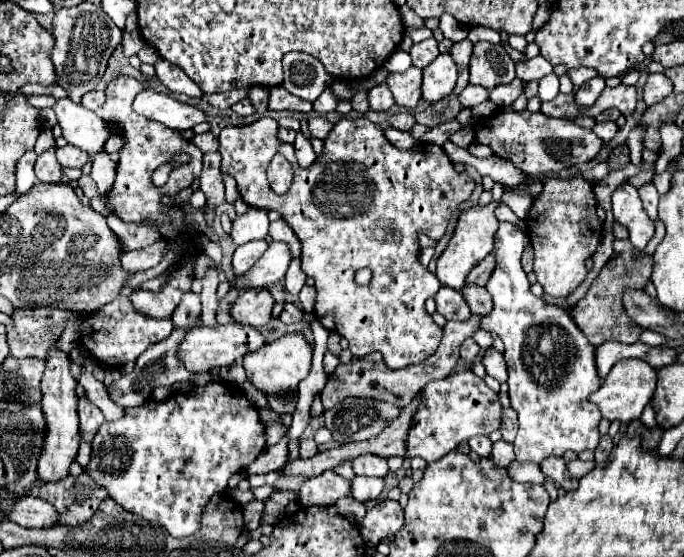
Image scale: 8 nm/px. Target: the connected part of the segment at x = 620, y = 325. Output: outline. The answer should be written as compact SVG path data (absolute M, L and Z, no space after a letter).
M633 248L631 252L619 252L615 254L599 272L599 276L593 280L589 292L585 294L585 298L581 298L577 302L577 306L573 308L573 316L575 322L579 324L581 332L591 340L591 344L599 346L603 342L609 340L619 340L625 344L635 344L643 332L643 328L631 320L631 316L627 316L627 310L623 308L623 292L627 288L635 288L635 290L643 290L649 282L651 276L651 262L643 262L645 256L633 256Z

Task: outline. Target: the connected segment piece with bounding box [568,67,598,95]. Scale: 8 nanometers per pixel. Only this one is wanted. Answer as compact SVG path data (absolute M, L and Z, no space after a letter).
M577 68L577 69L570 69L568 72L572 83L573 83L573 94L575 95L576 91L583 85L587 80L598 76L598 72L593 68Z

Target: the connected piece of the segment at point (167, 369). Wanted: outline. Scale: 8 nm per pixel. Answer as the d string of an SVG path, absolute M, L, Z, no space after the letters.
M173 328L171 336L159 344L153 344L151 348L147 348L147 352L143 352L143 356L139 356L139 360L135 362L135 370L129 372L129 374L123 374L117 382L113 382L107 390L109 390L109 396L115 404L123 406L123 408L137 408L139 404L145 404L147 398L151 396L153 388L157 386L173 386L175 382L185 382L185 380L195 380L197 374L193 372L187 372L183 368L183 364L179 364L175 360L175 344L179 344L179 336L187 332L187 330L181 330L181 328Z

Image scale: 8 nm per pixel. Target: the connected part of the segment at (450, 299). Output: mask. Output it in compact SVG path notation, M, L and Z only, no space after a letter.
M447 286L439 288L439 292L435 294L435 302L437 302L437 312L443 314L447 320L467 320L471 316L461 292L451 290Z

